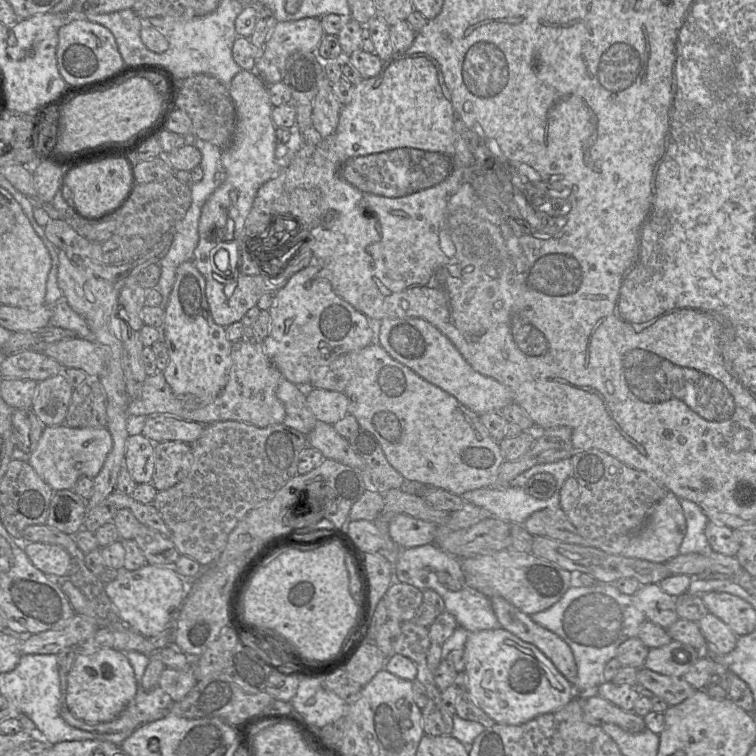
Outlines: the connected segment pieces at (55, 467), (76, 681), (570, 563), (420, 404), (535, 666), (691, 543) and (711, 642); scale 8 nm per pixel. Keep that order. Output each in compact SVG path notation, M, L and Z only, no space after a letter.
M65 423L46 426L28 463L55 492L71 490L81 477L94 479L98 475L112 447L107 428L71 428Z
M103 648L92 654L77 653L68 674L65 704L87 723L109 722L133 702L137 688L134 669L125 653L114 648Z
M533 536L531 554L553 562L569 572L582 572L594 577L597 582L614 583L622 578L634 578L641 585L659 584L669 576L665 563L655 563L647 560L628 558L620 554L613 555L592 546L571 544L549 537Z
M377 342L344 355L349 356L351 365L350 380L344 391L349 400L348 414L356 418L361 428L375 436L389 464L406 481L440 488L457 496L497 485L499 468L504 458L498 442L491 438L481 423L480 415L391 358Z
M504 628L470 632L464 645L466 689L478 707L495 723L520 725L542 714L555 712L577 694L555 665L533 644L524 642Z
M680 499L680 505L686 519L686 532L679 553L707 553L711 550L705 533L709 519L701 508L690 500Z
M708 612L697 623L713 654L726 655L735 648L738 636L713 614Z

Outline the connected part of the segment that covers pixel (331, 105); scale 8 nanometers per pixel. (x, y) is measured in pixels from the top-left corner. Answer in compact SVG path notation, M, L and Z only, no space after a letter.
M327 76L321 81L313 105L312 126L322 138L328 138L336 131L343 106L336 98L332 84Z

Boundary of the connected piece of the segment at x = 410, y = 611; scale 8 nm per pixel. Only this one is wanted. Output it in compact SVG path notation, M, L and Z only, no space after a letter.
M393 581L384 595L387 617L400 623L411 621L423 600L423 592L406 583Z

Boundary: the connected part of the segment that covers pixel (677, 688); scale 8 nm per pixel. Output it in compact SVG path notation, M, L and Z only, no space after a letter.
M643 666L637 670L637 686L664 700L669 706L680 704L697 690L678 677L666 676Z

